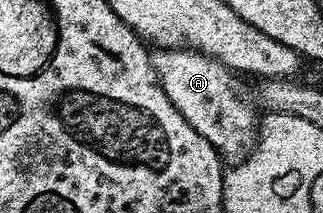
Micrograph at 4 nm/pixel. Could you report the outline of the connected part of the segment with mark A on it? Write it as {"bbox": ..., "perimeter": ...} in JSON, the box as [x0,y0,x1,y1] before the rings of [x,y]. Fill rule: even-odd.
{"bbox":[151,48,258,162],"perimeter":[[[157,48],[151,54],[152,66],[170,103],[210,143],[225,162],[244,160],[258,140],[258,109],[244,94],[244,85],[233,70],[221,61],[197,53],[195,49]],[[156,52],[156,53],[155,53]],[[240,80],[240,81],[239,81]],[[252,105],[253,106],[252,106]]]}

